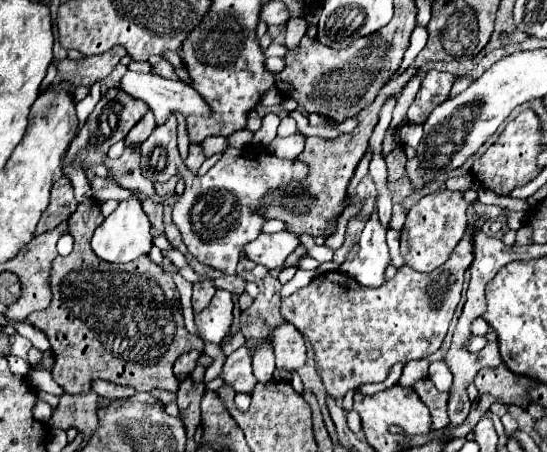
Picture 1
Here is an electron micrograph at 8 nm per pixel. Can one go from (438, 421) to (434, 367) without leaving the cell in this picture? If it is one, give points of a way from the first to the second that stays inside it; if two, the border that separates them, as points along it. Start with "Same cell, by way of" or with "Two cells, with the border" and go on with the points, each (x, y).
Two cells, with the border (428, 377), (429, 380), (431, 380), (431, 382), (435, 385), (435, 388), (439, 390), (439, 392), (444, 392), (449, 395)

